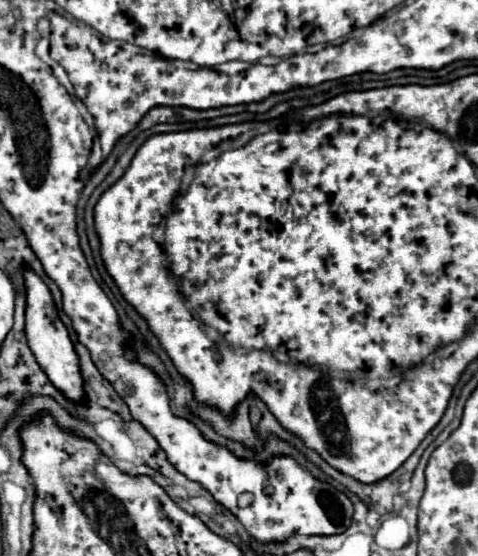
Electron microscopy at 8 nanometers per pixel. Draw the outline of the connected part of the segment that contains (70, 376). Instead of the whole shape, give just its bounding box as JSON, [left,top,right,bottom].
[24,266,84,402]

